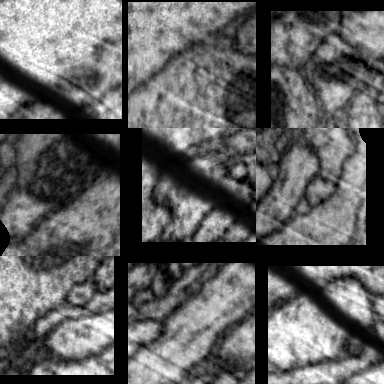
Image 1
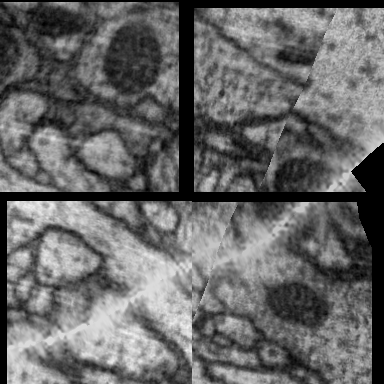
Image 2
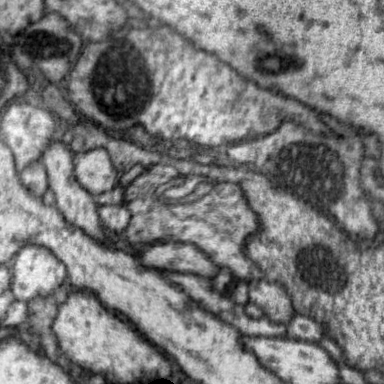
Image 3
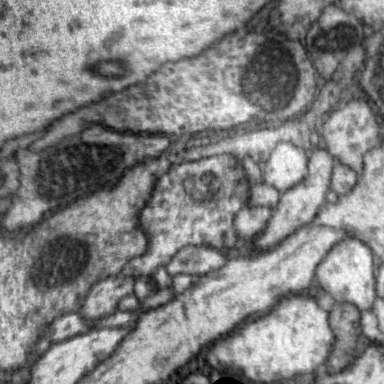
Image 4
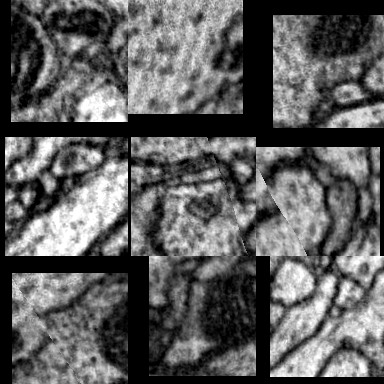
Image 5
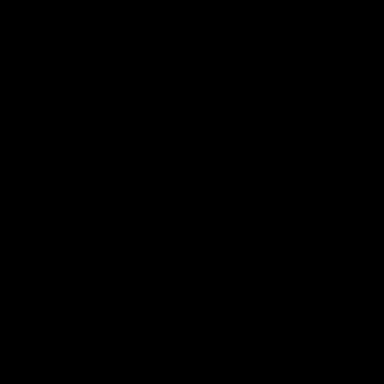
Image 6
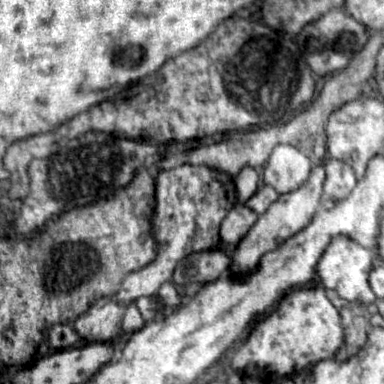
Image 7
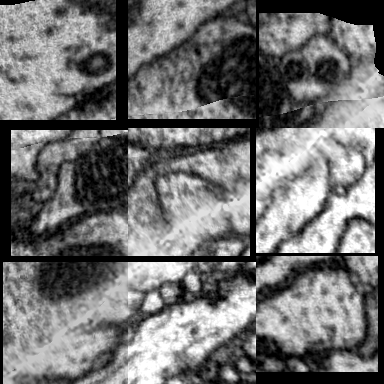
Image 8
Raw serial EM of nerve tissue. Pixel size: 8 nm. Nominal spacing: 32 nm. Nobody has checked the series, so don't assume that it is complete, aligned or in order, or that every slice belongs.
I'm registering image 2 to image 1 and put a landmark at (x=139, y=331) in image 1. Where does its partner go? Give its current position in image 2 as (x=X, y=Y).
(x=224, y=372)

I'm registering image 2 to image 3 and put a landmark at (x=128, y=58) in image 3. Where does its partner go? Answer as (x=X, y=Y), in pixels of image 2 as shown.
(x=142, y=35)

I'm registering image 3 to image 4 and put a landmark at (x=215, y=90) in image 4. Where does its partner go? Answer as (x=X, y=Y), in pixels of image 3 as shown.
(x=179, y=94)

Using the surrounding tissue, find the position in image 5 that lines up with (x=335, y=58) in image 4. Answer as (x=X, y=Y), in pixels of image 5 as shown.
(x=82, y=41)

